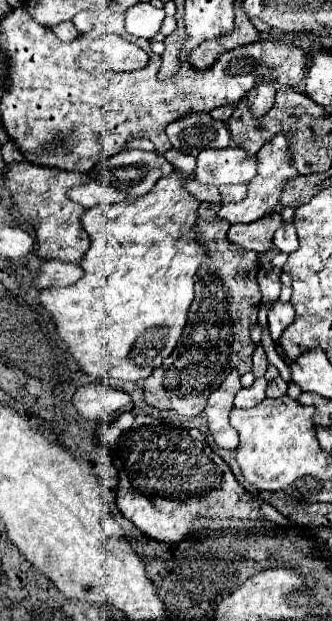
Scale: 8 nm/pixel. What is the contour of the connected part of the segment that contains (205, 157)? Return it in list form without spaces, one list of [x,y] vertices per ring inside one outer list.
[[[240,147],[226,149],[202,149],[196,163],[196,181],[208,185],[248,183],[256,175],[256,163],[252,155],[246,155]]]

